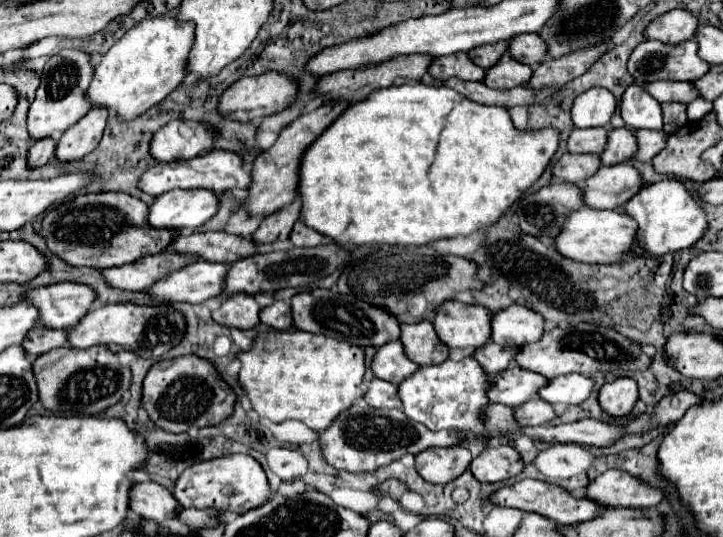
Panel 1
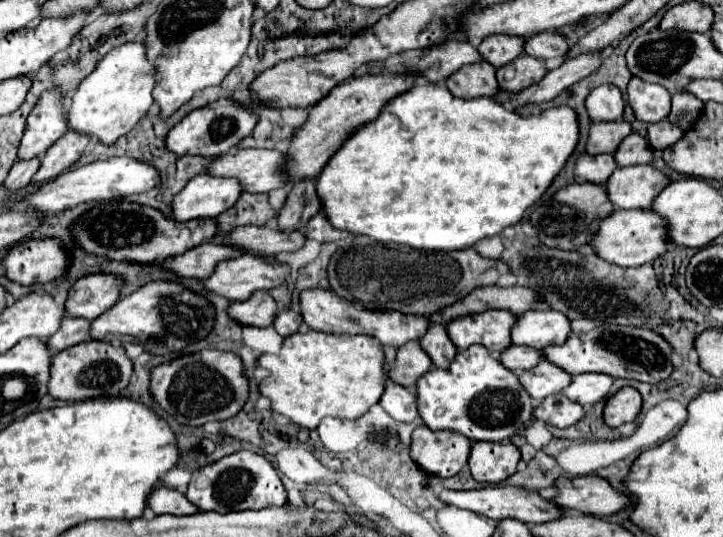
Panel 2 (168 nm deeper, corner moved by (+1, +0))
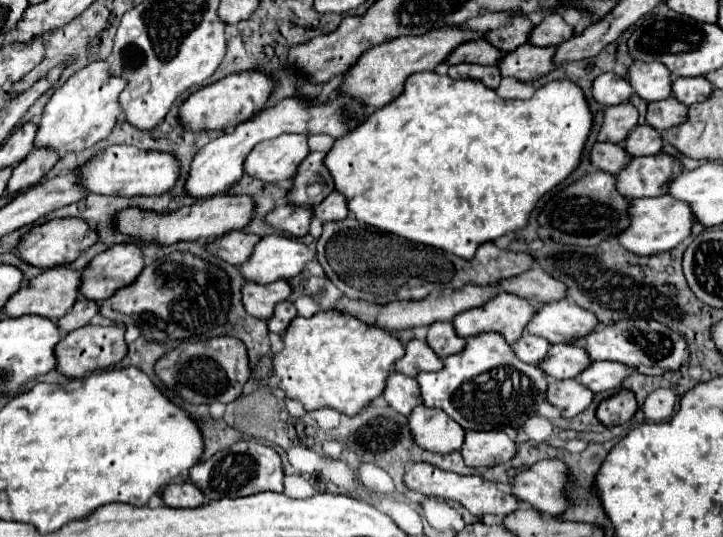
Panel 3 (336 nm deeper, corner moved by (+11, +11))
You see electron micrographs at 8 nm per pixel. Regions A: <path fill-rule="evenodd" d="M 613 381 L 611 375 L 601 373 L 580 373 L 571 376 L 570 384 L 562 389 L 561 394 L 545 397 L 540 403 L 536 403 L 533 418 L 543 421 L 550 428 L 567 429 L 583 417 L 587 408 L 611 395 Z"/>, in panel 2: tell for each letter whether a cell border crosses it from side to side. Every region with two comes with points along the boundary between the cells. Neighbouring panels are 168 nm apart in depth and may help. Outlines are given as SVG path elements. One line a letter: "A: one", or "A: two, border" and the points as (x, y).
A: two, border (560, 394), (564, 394), (574, 402), (578, 402), (585, 409)

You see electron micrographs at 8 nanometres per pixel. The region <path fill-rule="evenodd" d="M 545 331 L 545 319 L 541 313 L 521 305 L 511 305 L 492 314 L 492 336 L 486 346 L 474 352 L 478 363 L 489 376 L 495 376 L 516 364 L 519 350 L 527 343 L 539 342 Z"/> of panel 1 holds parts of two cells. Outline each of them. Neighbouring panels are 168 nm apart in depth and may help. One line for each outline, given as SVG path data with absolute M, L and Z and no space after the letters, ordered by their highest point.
M511 305L492 314L491 340L498 345L523 348L527 343L539 342L545 331L545 319L541 313L521 305Z
M490 340L486 346L475 350L474 356L489 376L495 376L516 364L519 350L517 346L498 345Z

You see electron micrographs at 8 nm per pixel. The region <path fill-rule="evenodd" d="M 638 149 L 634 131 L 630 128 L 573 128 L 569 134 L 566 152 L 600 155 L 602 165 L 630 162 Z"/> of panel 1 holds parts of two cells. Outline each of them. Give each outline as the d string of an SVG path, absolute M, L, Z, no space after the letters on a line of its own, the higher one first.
M604 125L595 128L573 128L569 134L566 152L600 155L608 141L608 130L609 127Z
M612 128L608 130L608 141L603 153L600 153L602 165L618 165L630 162L638 149L634 131L630 128Z

